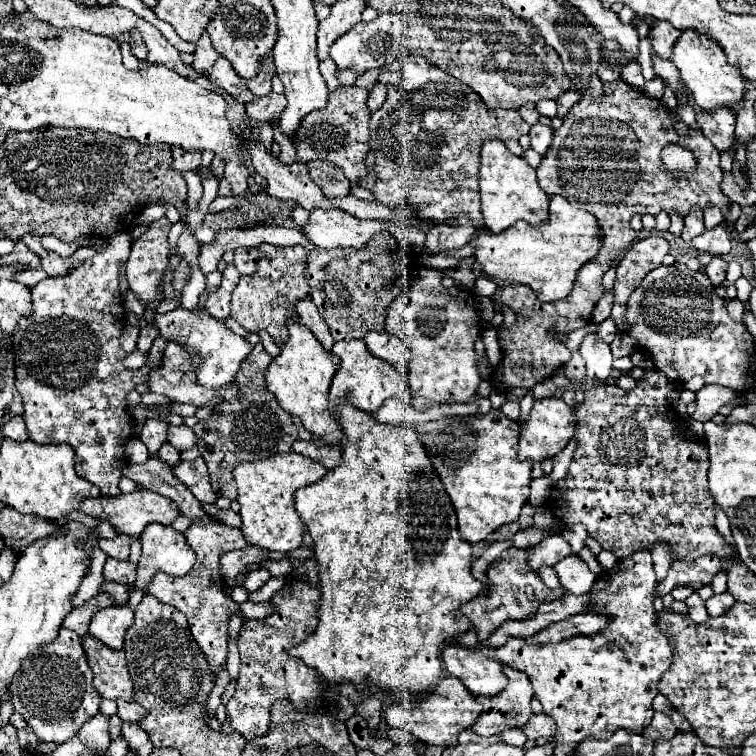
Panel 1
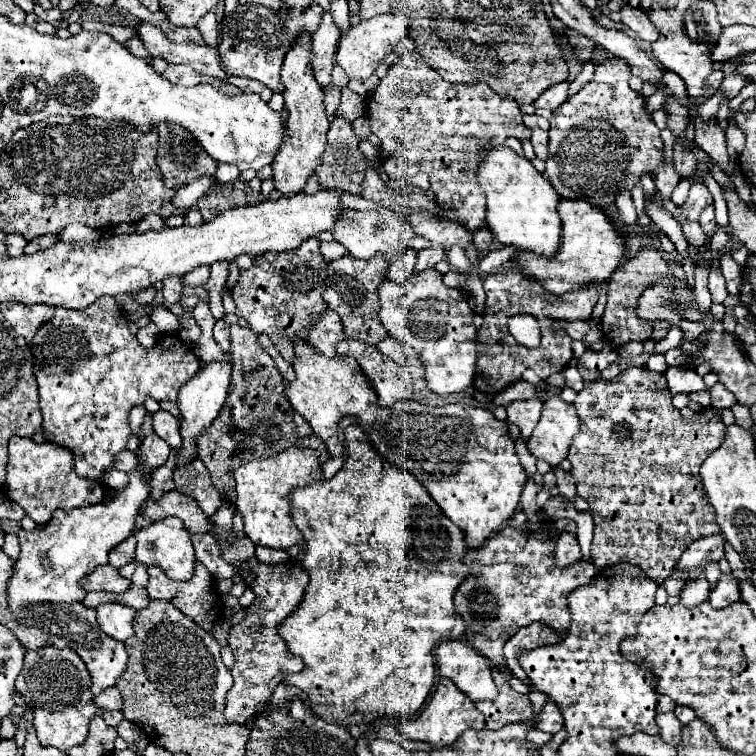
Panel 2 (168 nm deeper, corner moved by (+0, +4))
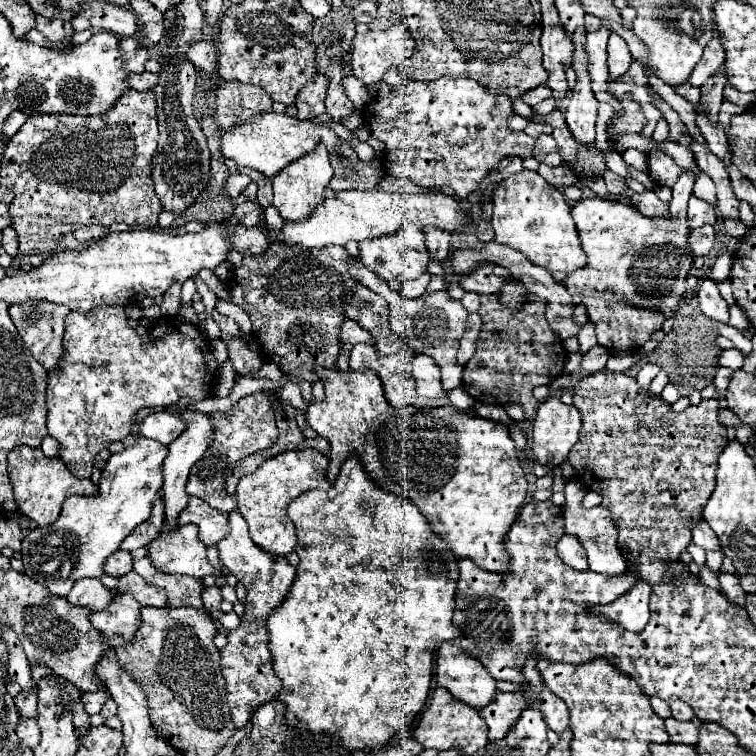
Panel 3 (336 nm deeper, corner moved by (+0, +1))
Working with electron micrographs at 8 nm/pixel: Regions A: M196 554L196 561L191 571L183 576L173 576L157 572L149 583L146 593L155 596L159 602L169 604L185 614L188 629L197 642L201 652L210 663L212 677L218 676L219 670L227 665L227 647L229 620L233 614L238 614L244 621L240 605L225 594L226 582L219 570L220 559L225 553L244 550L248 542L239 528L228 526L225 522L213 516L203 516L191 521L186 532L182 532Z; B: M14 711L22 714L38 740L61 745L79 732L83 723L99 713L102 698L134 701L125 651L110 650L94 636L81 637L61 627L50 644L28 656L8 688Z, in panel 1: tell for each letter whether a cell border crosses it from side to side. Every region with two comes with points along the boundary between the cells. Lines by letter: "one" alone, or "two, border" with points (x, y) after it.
A: one
B: two, border (82, 637), (82, 647), (88, 666), (93, 674), (93, 684), (102, 697)

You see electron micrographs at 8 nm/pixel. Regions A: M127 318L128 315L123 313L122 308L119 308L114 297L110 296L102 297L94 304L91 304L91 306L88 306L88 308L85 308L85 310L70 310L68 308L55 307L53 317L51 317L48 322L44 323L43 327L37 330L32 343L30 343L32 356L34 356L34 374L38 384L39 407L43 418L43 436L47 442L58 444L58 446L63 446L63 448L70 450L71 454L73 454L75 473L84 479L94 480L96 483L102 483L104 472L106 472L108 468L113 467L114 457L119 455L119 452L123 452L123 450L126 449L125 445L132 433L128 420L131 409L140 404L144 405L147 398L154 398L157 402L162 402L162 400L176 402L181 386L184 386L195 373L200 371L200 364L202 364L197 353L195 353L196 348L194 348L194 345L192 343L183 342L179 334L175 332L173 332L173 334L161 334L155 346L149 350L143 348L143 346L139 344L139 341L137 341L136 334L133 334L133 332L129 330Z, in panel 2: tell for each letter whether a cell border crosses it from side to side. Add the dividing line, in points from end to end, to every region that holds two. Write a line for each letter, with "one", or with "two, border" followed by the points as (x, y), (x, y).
A: one

